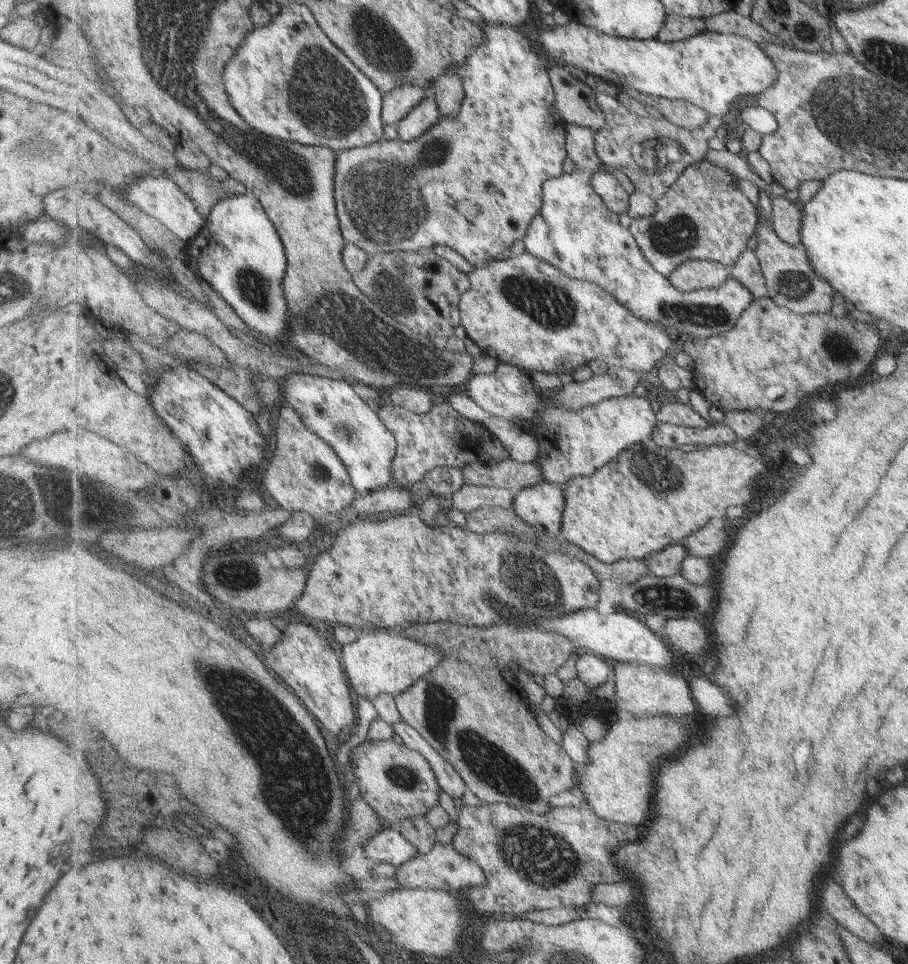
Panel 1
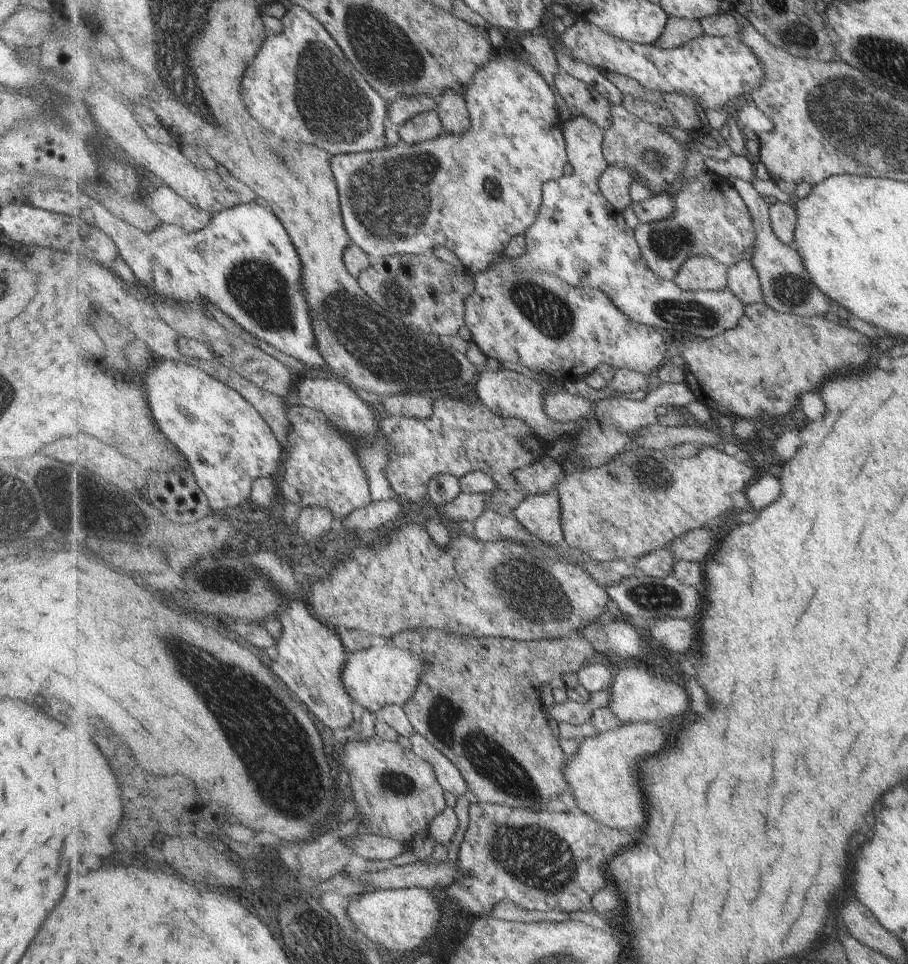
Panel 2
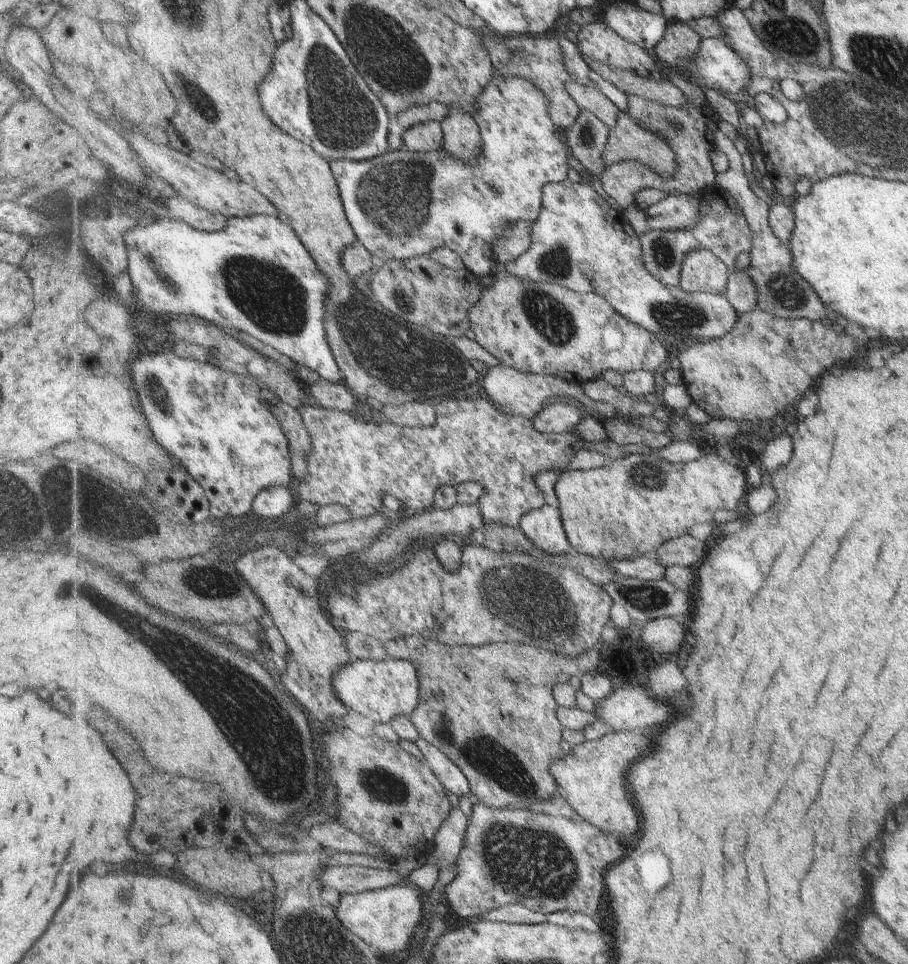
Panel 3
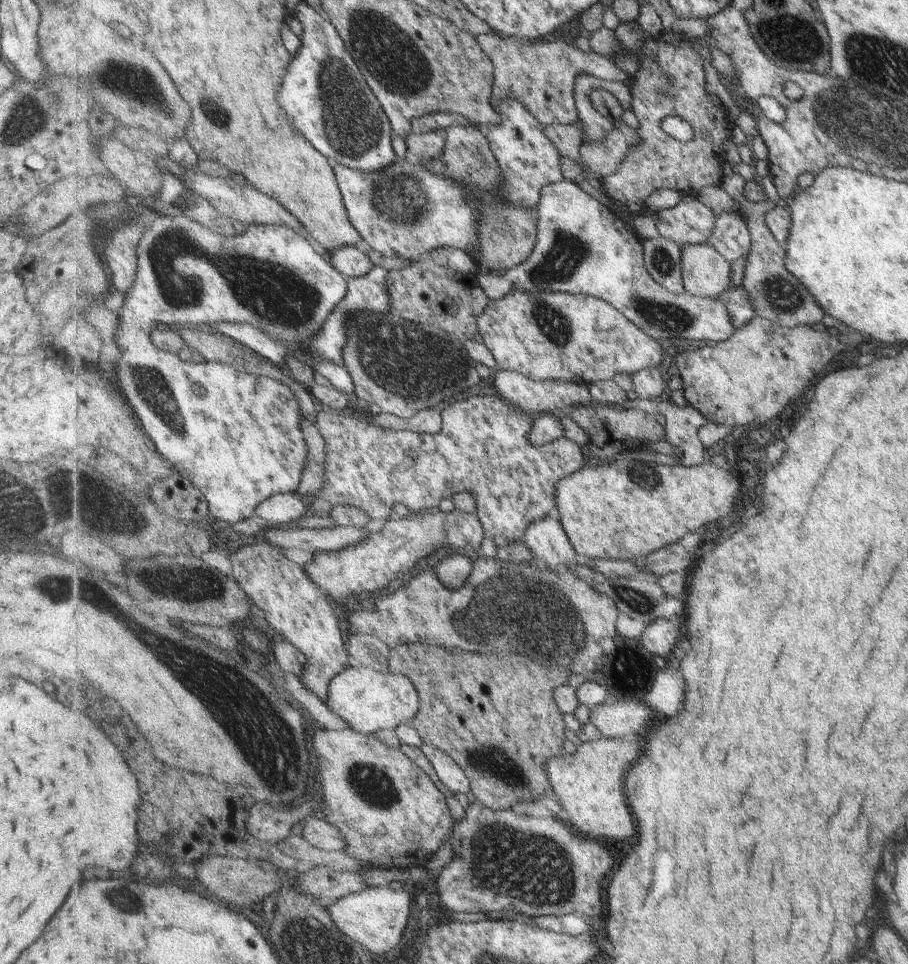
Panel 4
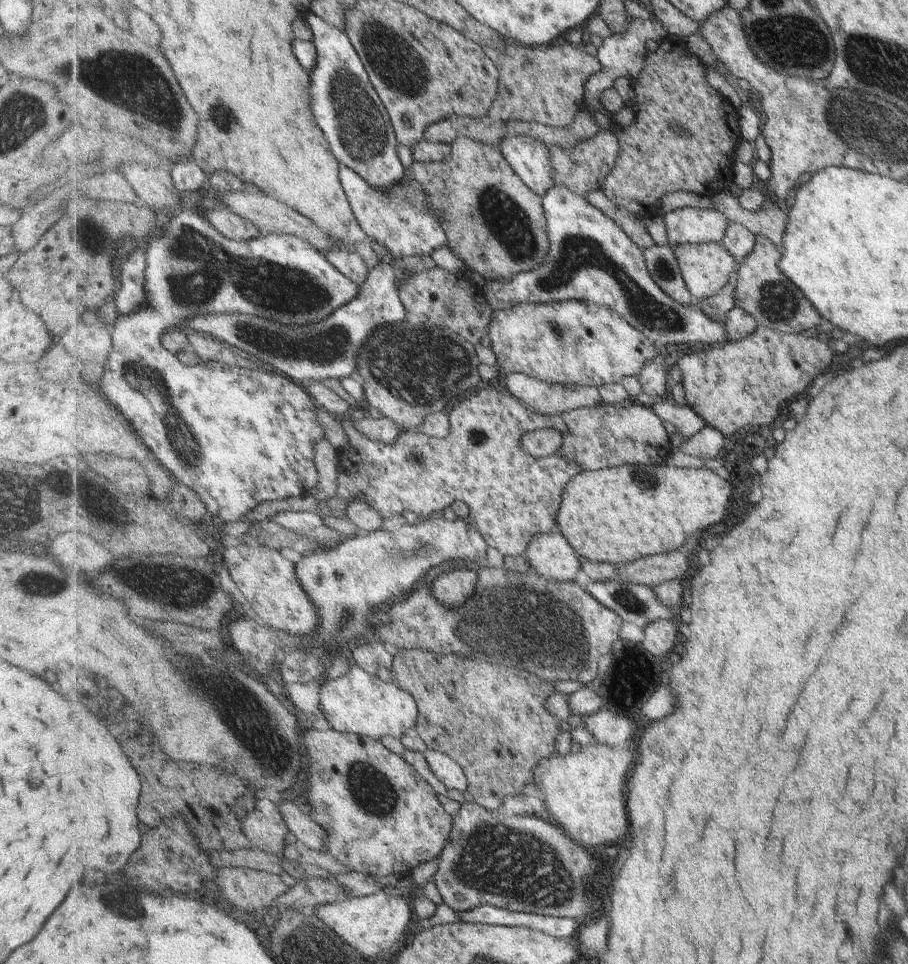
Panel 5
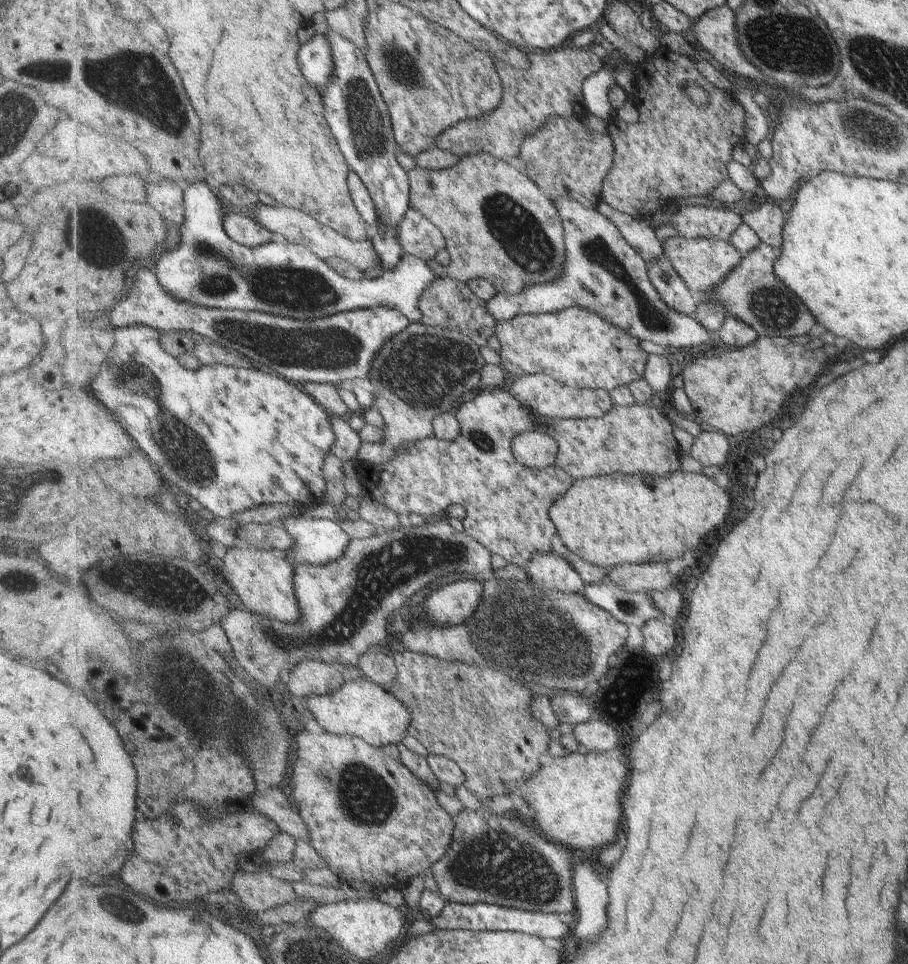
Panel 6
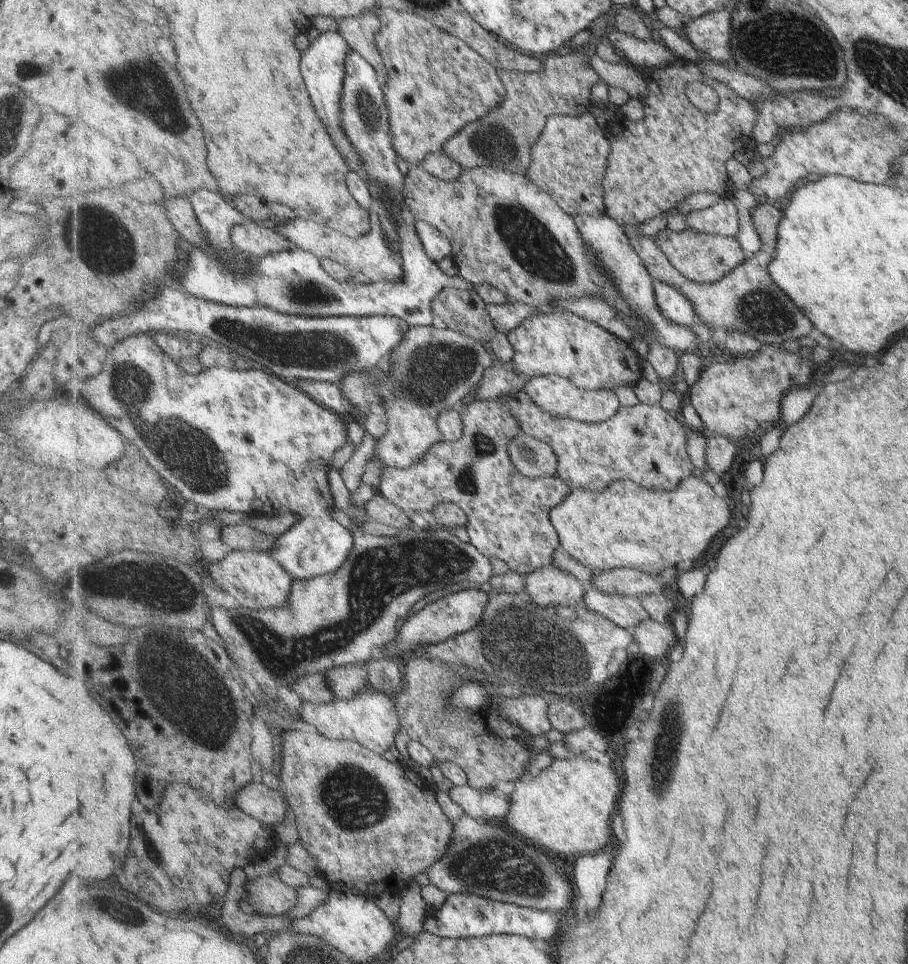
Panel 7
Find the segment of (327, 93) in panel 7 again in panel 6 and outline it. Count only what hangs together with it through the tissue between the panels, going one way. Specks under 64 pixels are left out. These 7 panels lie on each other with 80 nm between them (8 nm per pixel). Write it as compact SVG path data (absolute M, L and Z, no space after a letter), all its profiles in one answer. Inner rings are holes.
M325 34L316 35L309 42L301 44L298 53L299 67L315 88L321 92L327 84L331 84L331 76L335 72L335 62L331 54L331 44Z

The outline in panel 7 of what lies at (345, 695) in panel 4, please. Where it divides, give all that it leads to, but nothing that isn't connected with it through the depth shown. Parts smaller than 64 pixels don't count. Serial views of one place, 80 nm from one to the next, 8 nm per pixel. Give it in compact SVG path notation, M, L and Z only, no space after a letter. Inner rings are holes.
M368 687L349 700L329 702L329 704L312 704L303 702L303 710L298 718L313 724L318 732L332 740L355 740L367 746L375 754L383 755L395 744L397 732L401 727L401 718L390 689L373 690Z

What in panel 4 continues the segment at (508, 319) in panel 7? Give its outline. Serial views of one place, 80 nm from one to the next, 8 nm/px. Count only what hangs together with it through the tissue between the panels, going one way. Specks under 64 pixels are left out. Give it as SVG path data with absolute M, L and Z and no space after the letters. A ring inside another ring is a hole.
M563 180L554 185L547 185L542 192L538 206L538 246L534 253L522 264L508 270L506 274L489 274L487 270L477 273L477 281L492 301L501 300L514 291L529 293L532 291L546 293L567 293L587 295L610 303L623 313L631 322L642 328L651 338L691 338L699 342L719 342L733 336L735 325L731 320L726 304L709 297L701 298L689 291L673 294L658 283L646 267L644 243L638 234L621 220L610 208L593 198L587 191L571 181Z

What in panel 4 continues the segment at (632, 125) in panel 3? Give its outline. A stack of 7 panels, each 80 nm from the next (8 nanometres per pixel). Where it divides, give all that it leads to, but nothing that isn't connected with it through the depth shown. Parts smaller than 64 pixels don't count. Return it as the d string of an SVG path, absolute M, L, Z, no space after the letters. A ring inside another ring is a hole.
M619 123L602 141L585 141L579 149L579 160L563 157L560 162L564 178L572 183L585 180L587 170L602 181L619 170L630 148L640 141L638 131Z

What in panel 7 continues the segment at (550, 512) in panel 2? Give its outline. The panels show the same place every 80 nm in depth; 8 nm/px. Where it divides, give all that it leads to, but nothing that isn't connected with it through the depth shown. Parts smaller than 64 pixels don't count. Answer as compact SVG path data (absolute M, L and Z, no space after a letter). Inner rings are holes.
M549 564L526 576L526 592L535 604L550 608L578 608L584 602L587 587L562 568Z

